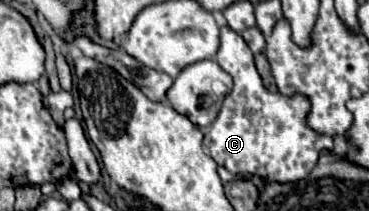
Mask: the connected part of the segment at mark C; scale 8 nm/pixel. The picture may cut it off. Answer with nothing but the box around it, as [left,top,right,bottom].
[203,24,333,182]

